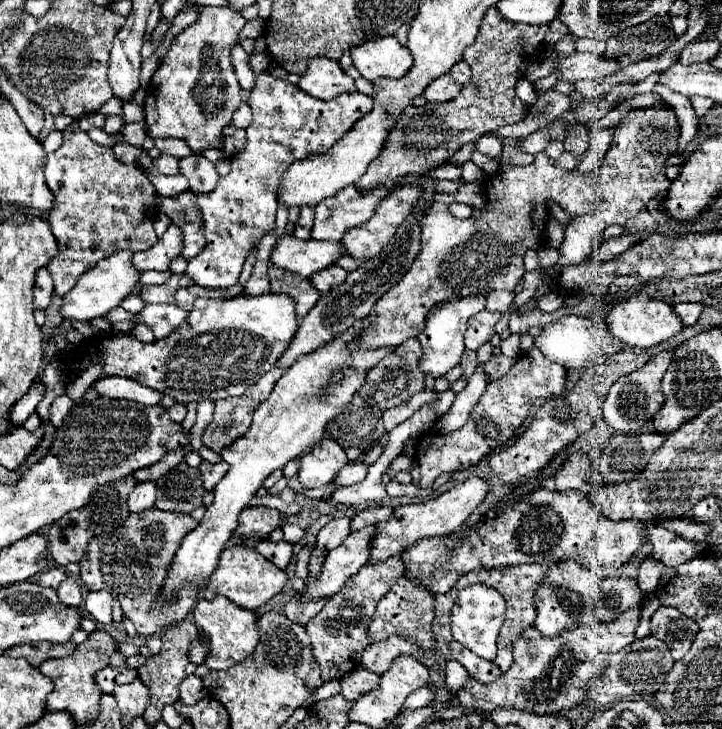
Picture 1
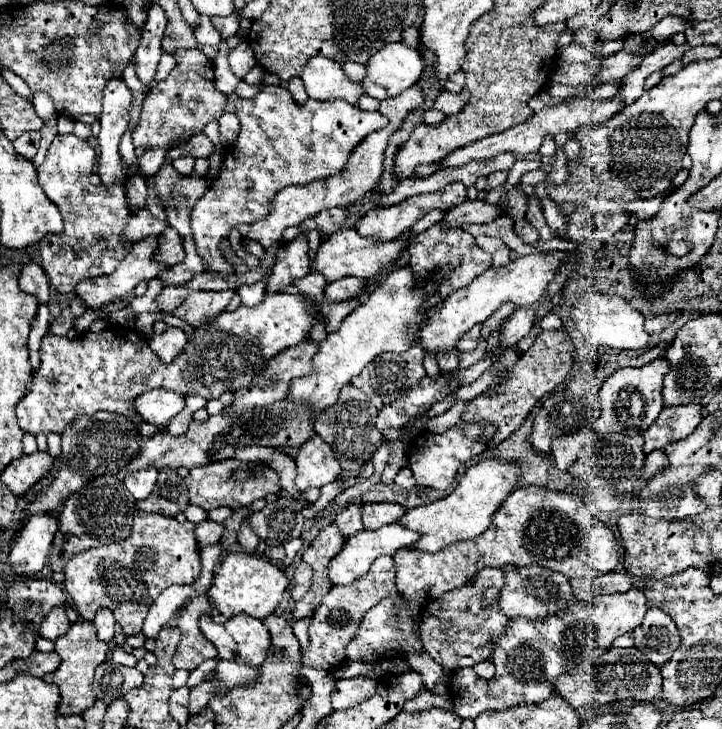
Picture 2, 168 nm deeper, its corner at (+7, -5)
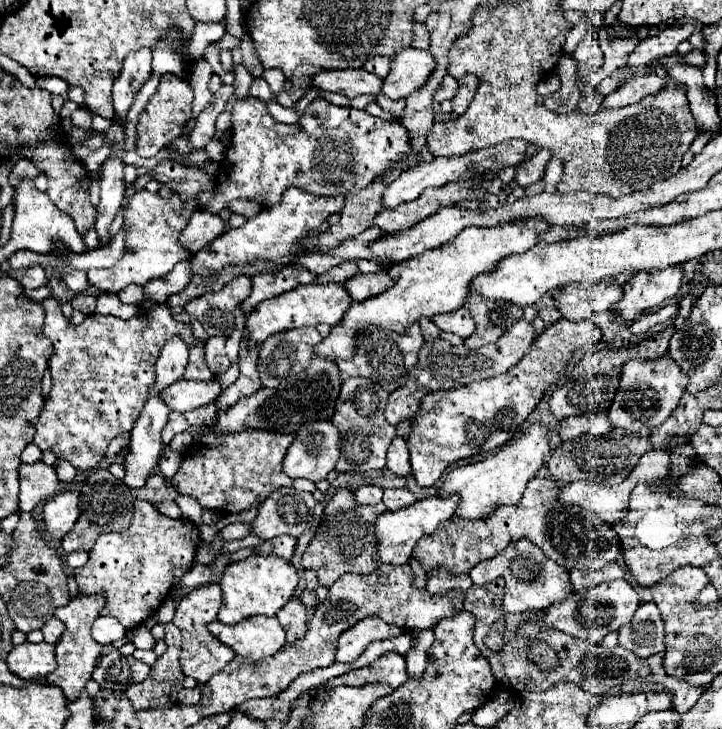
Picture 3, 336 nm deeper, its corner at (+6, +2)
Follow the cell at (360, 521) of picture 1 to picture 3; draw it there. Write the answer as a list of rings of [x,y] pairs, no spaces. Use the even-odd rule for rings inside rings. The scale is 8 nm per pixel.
[[[384,489],[384,503],[388,507],[388,511],[394,511],[394,509],[402,509],[402,507],[408,507],[416,501],[416,493],[412,493],[410,489]]]

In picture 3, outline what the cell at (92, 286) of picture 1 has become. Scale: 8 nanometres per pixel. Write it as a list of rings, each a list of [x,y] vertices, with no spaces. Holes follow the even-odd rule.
[[[138,191],[132,201],[128,203],[124,211],[124,231],[126,231],[126,251],[120,263],[116,263],[110,269],[90,269],[88,279],[98,291],[106,293],[118,293],[126,285],[140,285],[144,287],[150,279],[158,279],[160,275],[166,275],[174,269],[178,261],[190,259],[190,251],[186,251],[180,245],[180,233],[190,221],[190,217],[198,211],[198,201],[190,199],[186,203],[184,199],[178,199],[178,195],[170,195],[168,199],[162,199],[156,193],[150,191]]]

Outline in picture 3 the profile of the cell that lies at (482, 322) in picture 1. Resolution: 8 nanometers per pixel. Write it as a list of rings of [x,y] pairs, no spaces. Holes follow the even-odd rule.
[[[460,307],[458,311],[452,311],[452,313],[444,313],[444,315],[436,315],[432,319],[442,331],[450,331],[450,333],[456,333],[460,335],[462,339],[470,337],[474,333],[474,321],[468,313],[466,307]]]

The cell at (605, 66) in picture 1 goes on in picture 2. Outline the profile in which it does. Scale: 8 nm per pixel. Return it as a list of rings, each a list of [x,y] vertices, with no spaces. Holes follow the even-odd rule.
[[[621,50],[609,58],[603,60],[601,68],[599,68],[599,82],[615,82],[621,80],[633,66],[637,66],[641,62],[639,56],[633,56],[627,50]]]

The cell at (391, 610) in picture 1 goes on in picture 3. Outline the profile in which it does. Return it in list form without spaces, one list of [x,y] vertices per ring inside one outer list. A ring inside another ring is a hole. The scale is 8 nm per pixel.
[[[378,617],[362,619],[352,629],[348,629],[340,635],[338,647],[336,647],[336,661],[352,663],[362,655],[362,651],[368,647],[368,643],[372,643],[376,639],[390,639],[400,633],[402,633],[402,629],[388,625]]]

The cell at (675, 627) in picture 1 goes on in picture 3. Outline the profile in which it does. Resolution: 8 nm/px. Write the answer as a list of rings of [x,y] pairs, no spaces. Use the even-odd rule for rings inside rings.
[[[644,603],[634,619],[618,631],[618,645],[634,651],[638,657],[650,657],[664,651],[664,623],[656,603]]]

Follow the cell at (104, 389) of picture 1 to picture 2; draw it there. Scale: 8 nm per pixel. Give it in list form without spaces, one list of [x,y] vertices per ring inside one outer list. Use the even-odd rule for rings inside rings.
[[[149,390],[135,398],[135,410],[153,426],[167,426],[167,422],[181,412],[183,396],[171,390]]]

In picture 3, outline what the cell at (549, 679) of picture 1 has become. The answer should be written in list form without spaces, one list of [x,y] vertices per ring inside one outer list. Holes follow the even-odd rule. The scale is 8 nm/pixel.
[[[616,579],[616,581],[600,583],[594,589],[588,589],[584,595],[582,595],[582,591],[576,591],[576,593],[568,595],[562,603],[550,605],[546,611],[542,611],[542,623],[538,621],[538,623],[530,623],[530,625],[522,625],[518,629],[518,635],[526,641],[532,641],[540,633],[542,625],[550,625],[572,637],[586,639],[590,643],[600,643],[608,633],[618,631],[622,625],[626,625],[632,619],[638,605],[640,605],[638,593],[634,591],[634,587],[626,579]]]

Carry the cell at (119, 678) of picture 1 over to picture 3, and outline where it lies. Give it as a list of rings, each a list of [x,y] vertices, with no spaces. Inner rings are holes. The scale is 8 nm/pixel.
[[[116,651],[116,659],[102,659],[94,669],[94,679],[102,689],[126,691],[134,683],[142,683],[150,673],[150,667],[134,657],[124,657]]]

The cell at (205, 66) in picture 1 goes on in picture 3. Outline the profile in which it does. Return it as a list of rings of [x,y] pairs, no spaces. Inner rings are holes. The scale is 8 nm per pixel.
[[[164,75],[160,79],[160,87],[156,91],[156,95],[152,95],[148,99],[146,109],[140,113],[138,117],[138,143],[136,143],[136,153],[140,157],[154,157],[162,147],[166,147],[170,141],[182,137],[182,129],[184,125],[192,119],[192,87],[188,83],[188,79],[180,79],[176,75]]]

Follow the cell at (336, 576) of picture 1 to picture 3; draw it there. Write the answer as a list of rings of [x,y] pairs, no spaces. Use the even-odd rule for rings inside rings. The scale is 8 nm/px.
[[[450,495],[450,497],[426,497],[426,499],[420,499],[416,501],[414,505],[408,505],[406,509],[398,509],[398,511],[386,511],[384,515],[380,515],[376,519],[376,537],[378,537],[378,553],[376,553],[376,559],[380,563],[394,563],[394,565],[406,565],[410,555],[412,555],[412,549],[414,549],[414,543],[418,543],[418,539],[422,535],[430,535],[436,531],[436,527],[450,519],[454,515],[458,507],[458,495]]]

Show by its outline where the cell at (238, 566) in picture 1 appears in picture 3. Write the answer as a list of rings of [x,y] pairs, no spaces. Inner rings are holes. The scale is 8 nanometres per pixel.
[[[250,555],[248,559],[242,559],[226,567],[220,579],[220,587],[224,593],[222,597],[224,601],[218,611],[218,621],[226,625],[236,625],[242,619],[248,619],[254,615],[266,615],[266,617],[276,615],[278,609],[282,609],[292,599],[298,587],[298,573],[294,565],[282,557]]]

